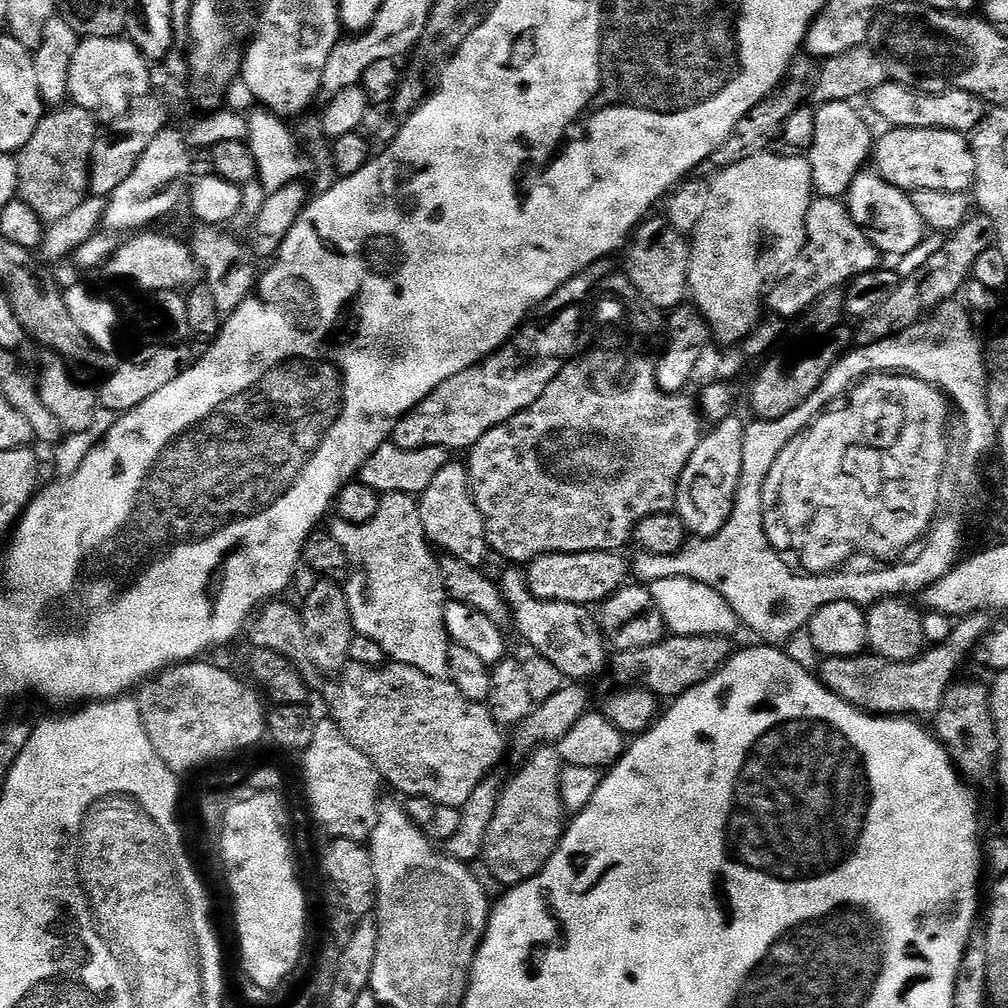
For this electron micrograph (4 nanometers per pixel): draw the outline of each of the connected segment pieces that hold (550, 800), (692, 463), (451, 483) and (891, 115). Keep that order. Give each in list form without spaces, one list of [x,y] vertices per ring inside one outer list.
[[[537,747],[529,756],[532,757],[517,770],[516,777],[503,785],[484,835],[482,864],[503,886],[521,884],[523,880],[539,876],[560,845],[566,827],[566,809],[560,798],[562,761],[555,747]]]
[[[733,414],[719,421],[713,432],[712,429],[705,431],[676,482],[674,515],[693,537],[717,536],[732,513],[740,481],[740,443],[744,441],[746,427],[745,421],[740,421],[738,416]]]
[[[449,462],[442,466],[434,482],[430,482],[430,486],[426,486],[426,490],[420,493],[418,503],[420,521],[428,543],[437,549],[440,547],[441,553],[468,558],[475,548],[485,547],[482,514],[474,502],[472,489],[468,487],[468,470],[463,463]]]
[[[887,82],[870,94],[872,108],[888,128],[921,128],[922,130],[954,130],[970,134],[982,122],[986,111],[984,101],[966,90],[949,92],[917,92],[905,84]]]

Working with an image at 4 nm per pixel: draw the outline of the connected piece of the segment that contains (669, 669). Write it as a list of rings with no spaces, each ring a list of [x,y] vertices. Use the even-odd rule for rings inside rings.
[[[665,635],[664,639],[652,646],[642,646],[638,650],[626,650],[625,652],[616,652],[611,657],[612,672],[621,681],[624,686],[639,686],[652,692],[658,698],[675,698],[689,692],[694,686],[698,686],[702,681],[710,679],[717,670],[734,655],[733,641],[726,636],[673,636]]]

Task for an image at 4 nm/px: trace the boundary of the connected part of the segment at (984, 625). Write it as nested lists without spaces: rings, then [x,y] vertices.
[[[987,611],[963,617],[944,644],[929,647],[913,660],[890,662],[881,656],[826,656],[819,662],[818,679],[838,698],[873,716],[931,717],[938,710],[948,687],[957,679],[956,667],[993,627]]]

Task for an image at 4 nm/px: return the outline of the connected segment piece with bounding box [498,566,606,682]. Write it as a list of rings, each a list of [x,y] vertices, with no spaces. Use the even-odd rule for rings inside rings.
[[[508,566],[508,569],[504,572],[504,577],[499,577],[498,583],[500,585],[500,593],[504,596],[504,601],[508,604],[508,611],[510,613],[510,620],[511,623],[514,625],[516,623],[516,632],[520,636],[525,636],[528,639],[528,644],[532,647],[531,651],[535,653],[535,655],[541,656],[542,658],[546,658],[546,662],[554,662],[554,666],[558,666],[558,670],[560,673],[564,675],[569,681],[572,682],[588,682],[588,679],[591,678],[592,675],[595,674],[596,671],[599,670],[600,666],[603,664],[605,665],[606,656],[604,660],[604,647],[606,648],[605,641],[602,639],[602,633],[598,627],[597,621],[594,619],[593,613],[592,616],[587,607],[582,604],[571,604],[570,602],[546,602],[545,600],[535,600],[533,596],[530,594],[530,590],[528,589],[528,582],[523,571],[520,572],[518,569],[519,567],[516,566]]]

